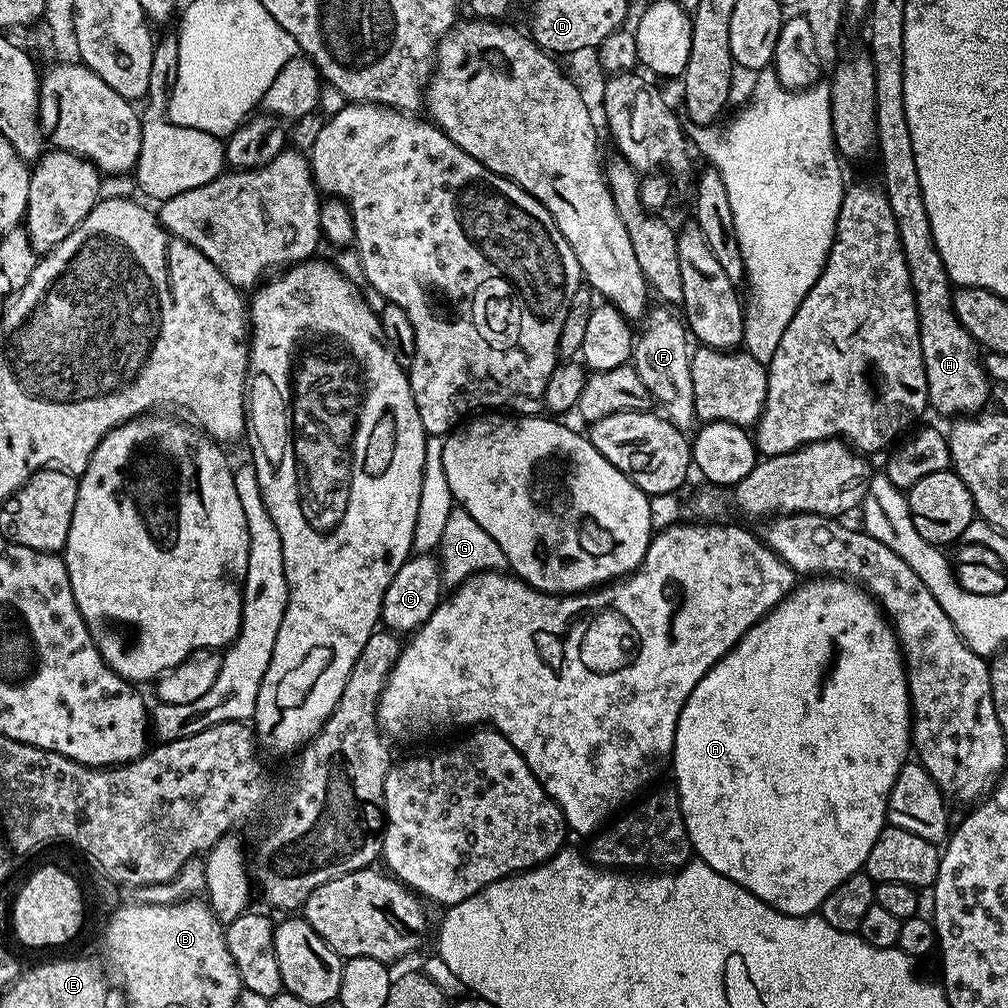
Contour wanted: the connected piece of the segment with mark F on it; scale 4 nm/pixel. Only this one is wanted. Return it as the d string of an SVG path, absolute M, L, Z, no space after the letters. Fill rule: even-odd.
M649 307L643 321L644 333L637 335L632 349L631 365L636 369L642 386L646 386L649 397L660 403L659 411L665 420L681 430L688 430L697 423L694 410L694 382L690 382L692 352L688 348L690 333L681 317L671 307Z

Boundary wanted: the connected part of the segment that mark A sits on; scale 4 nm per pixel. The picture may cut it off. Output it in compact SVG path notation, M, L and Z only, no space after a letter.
M821 576L819 578L808 578L805 580L808 580L805 584L804 581L797 583L796 587L781 600L780 604L772 609L767 616L762 617L762 619L759 620L759 622L756 623L756 625L705 674L702 678L702 682L698 682L698 686L694 686L690 698L682 706L682 714L678 718L676 737L674 738L672 758L670 761L670 772L676 775L674 787L676 793L680 796L680 809L684 815L684 825L688 831L690 842L692 843L693 853L695 853L699 859L703 860L705 864L708 864L714 870L718 870L718 874L722 874L726 878L738 882L738 886L750 890L750 894L754 894L762 902L766 902L771 908L787 916L813 915L813 913L820 909L822 902L835 888L842 886L842 882L846 882L846 878L850 878L853 874L863 869L866 858L870 854L870 850L874 850L874 842L878 842L880 831L886 827L886 821L888 819L888 795L894 786L894 782L898 778L898 774L902 770L902 766L909 763L910 749L912 748L912 697L908 695L908 674L904 662L904 654L900 650L900 641L897 640L895 631L888 617L884 615L880 605L868 595L865 589L861 588L858 584L852 583L850 580L837 578L835 576Z

